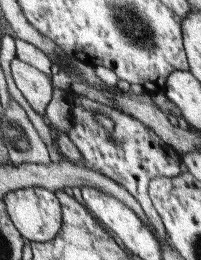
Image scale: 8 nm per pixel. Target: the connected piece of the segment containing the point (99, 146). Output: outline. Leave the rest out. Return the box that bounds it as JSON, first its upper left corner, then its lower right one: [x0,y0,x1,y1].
[66,92,180,241]

